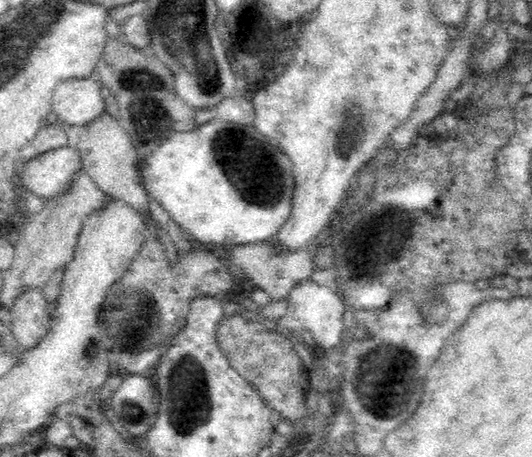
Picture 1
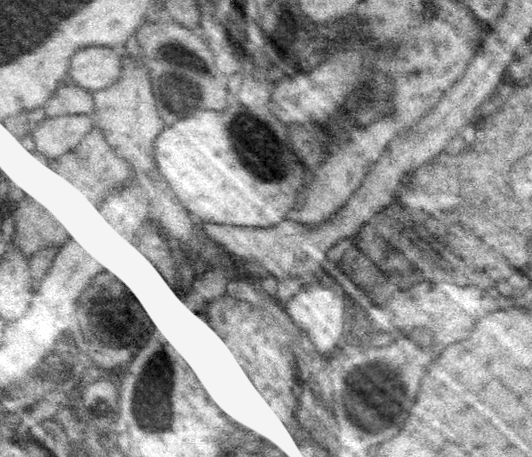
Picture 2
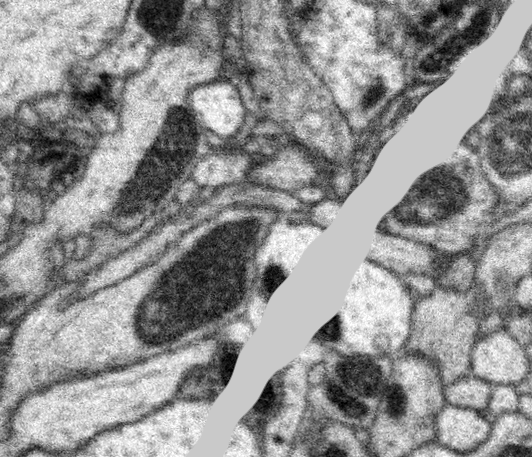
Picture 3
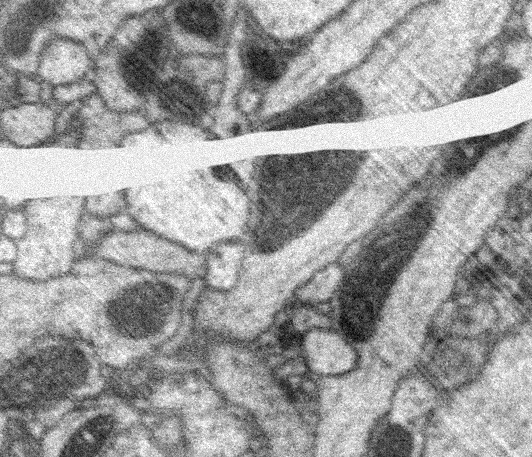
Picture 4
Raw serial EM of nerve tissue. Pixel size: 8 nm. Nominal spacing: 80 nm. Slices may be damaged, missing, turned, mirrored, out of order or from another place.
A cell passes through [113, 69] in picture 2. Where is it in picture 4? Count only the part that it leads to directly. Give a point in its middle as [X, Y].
[66, 65]

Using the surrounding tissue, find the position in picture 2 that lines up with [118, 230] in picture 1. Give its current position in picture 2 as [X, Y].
[130, 202]

